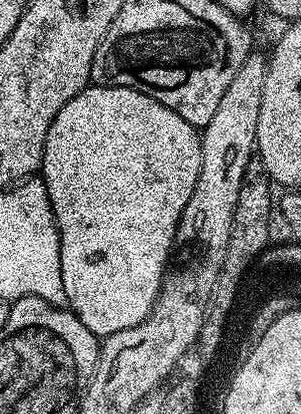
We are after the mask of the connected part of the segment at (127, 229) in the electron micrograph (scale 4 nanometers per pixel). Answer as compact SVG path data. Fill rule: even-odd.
M88 85L80 90L74 98L67 100L63 108L59 108L59 116L51 120L51 128L47 132L47 140L43 148L40 177L47 188L47 196L51 200L53 215L57 221L57 231L61 233L61 271L63 272L63 292L68 309L86 326L92 334L104 336L123 332L123 328L135 328L153 310L155 300L161 295L161 284L167 277L165 265L169 262L169 253L173 250L173 242L178 241L177 226L181 223L183 208L187 208L187 200L191 200L191 192L195 192L195 180L199 180L201 167L201 136L198 127L187 124L179 112L171 112L167 104L159 104L151 96L138 90L122 86Z

